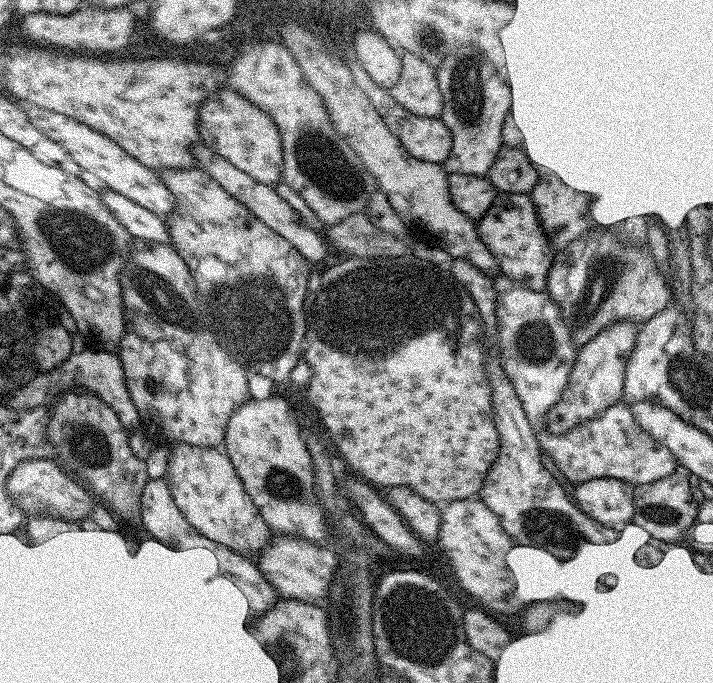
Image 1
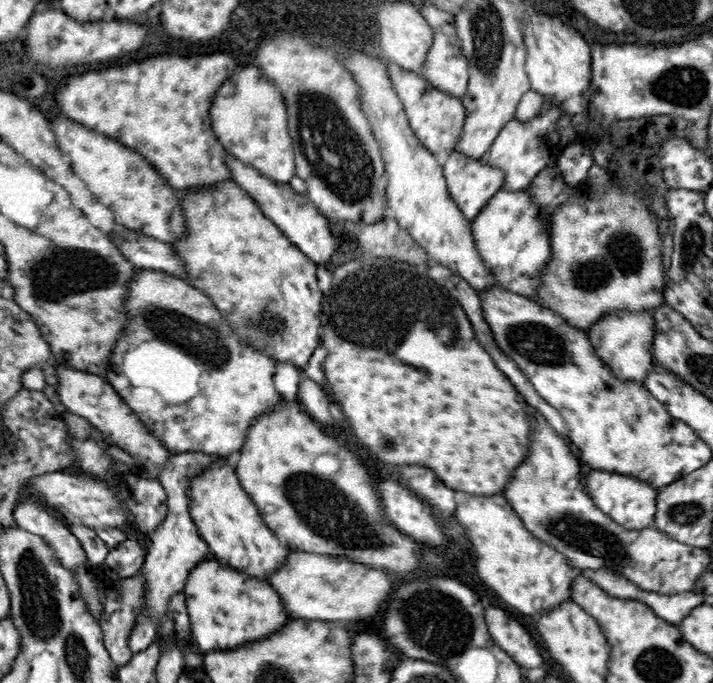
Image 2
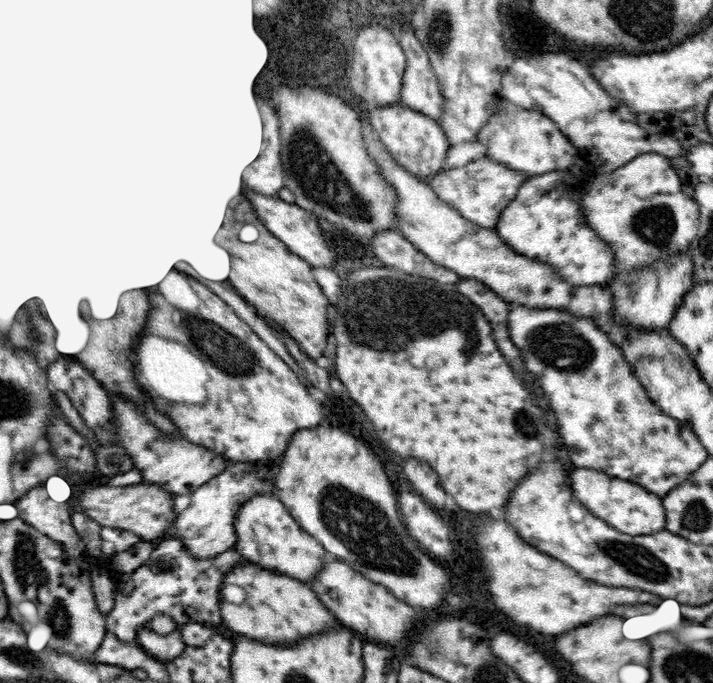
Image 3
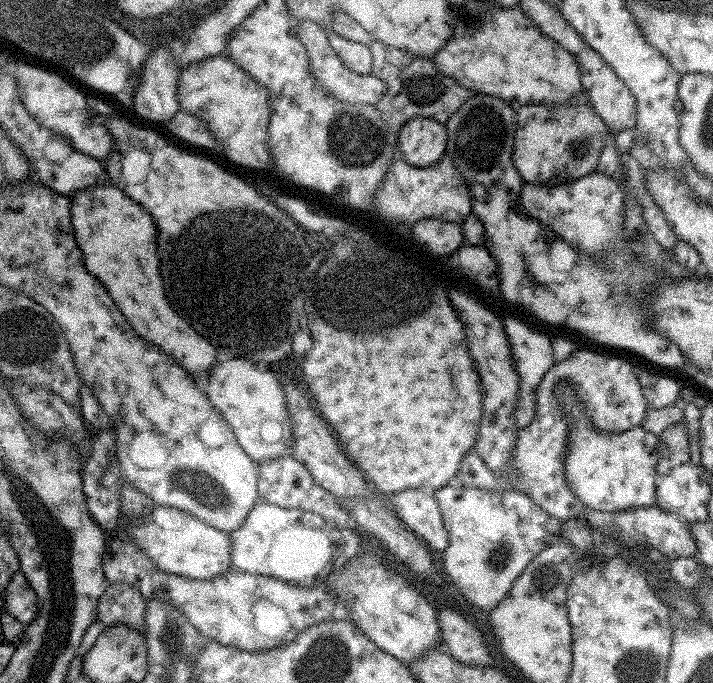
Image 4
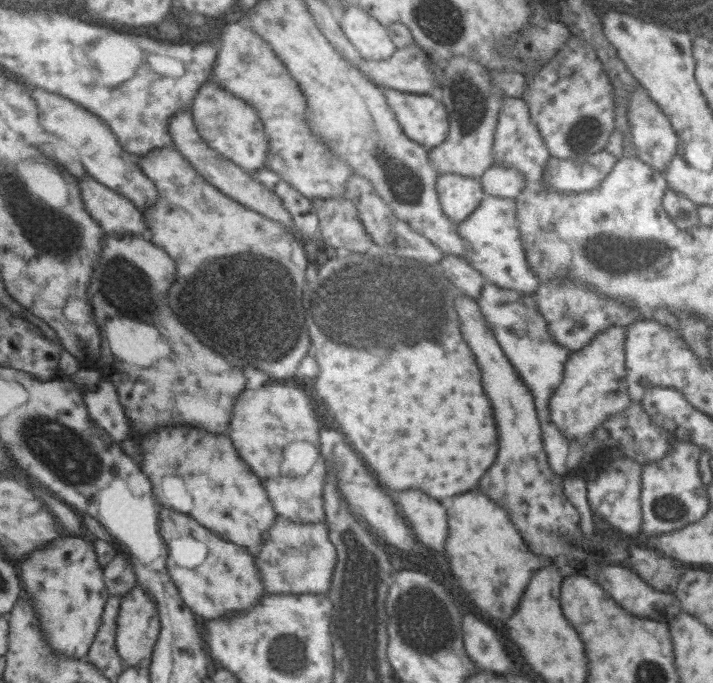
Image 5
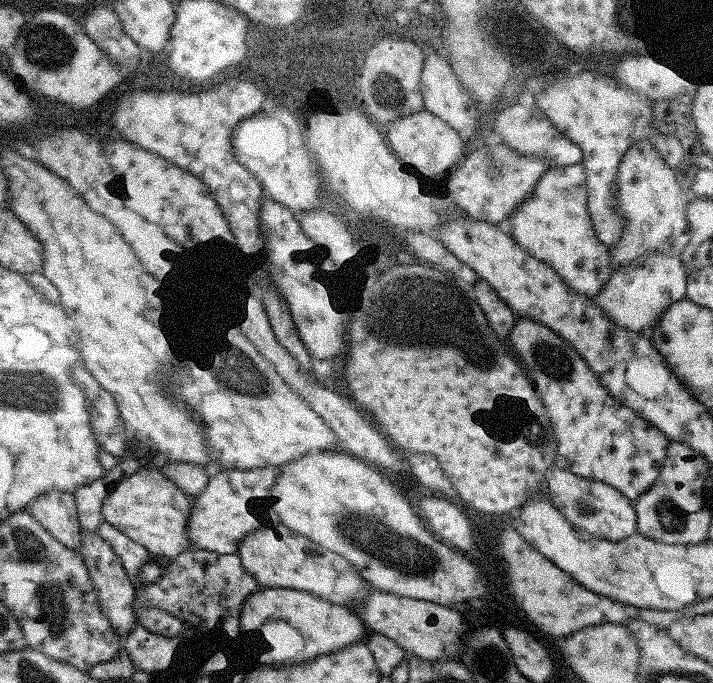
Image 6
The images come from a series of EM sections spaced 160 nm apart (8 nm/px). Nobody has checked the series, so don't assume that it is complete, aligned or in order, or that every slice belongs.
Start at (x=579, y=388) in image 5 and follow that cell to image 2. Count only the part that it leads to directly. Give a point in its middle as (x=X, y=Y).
(x=621, y=345)

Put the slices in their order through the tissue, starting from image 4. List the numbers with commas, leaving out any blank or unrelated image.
4, 5, 1, 2, 3, 6

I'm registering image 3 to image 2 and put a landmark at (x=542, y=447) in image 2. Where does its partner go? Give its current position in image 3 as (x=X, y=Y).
(x=535, y=450)

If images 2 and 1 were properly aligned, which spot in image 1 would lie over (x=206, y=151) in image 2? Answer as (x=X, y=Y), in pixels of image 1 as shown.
(x=204, y=157)

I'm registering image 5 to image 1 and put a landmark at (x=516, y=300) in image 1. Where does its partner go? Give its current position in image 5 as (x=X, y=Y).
(x=512, y=300)

